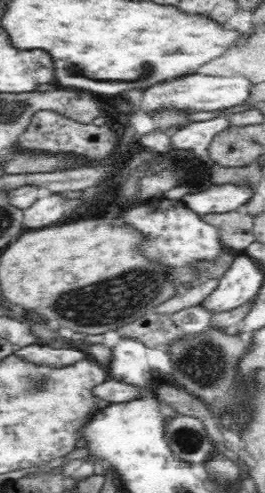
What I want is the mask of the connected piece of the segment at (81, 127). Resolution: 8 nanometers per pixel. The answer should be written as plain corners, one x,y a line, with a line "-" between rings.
38,111
31,123
22,134
16,151
31,153
49,153
50,155
71,155
77,157
81,166
85,164
97,165
102,160
107,160
117,146
117,136
107,126
95,126
95,124
82,124
70,120
53,111

